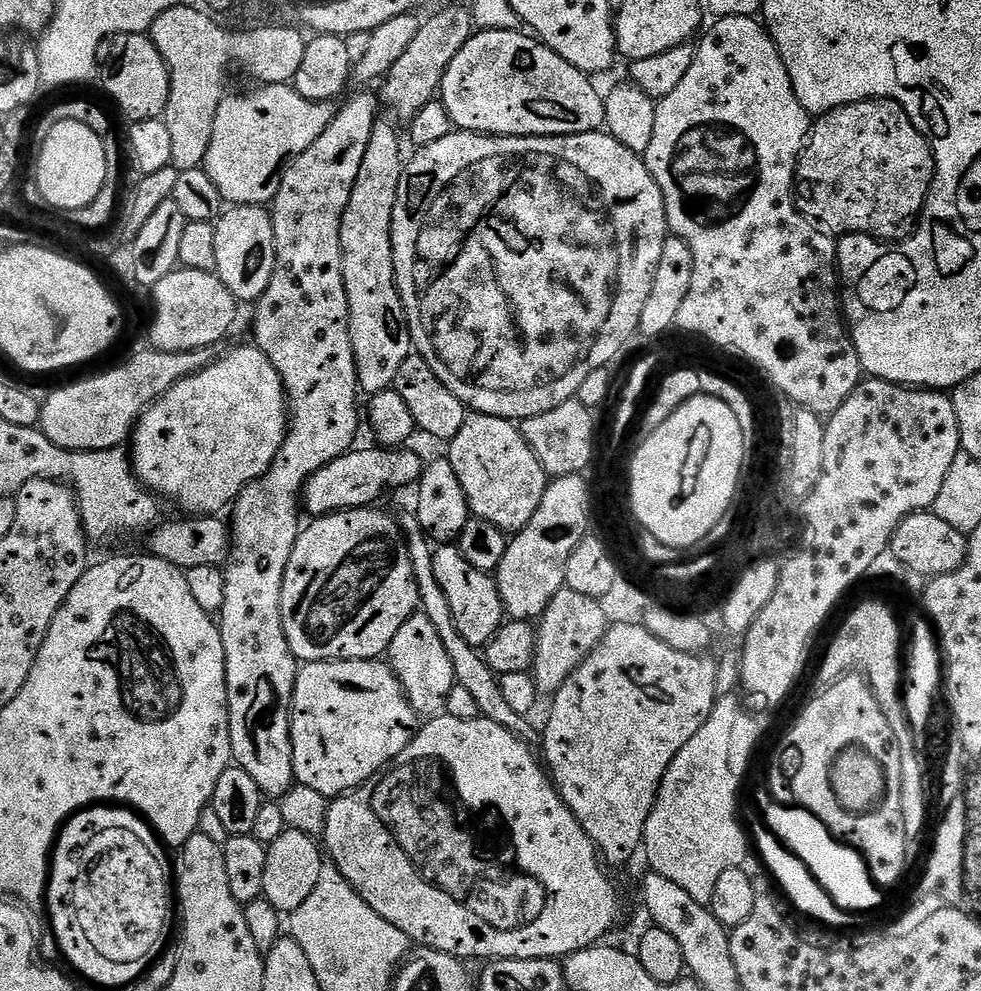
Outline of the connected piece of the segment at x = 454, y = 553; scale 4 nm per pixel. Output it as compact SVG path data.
M452 542L441 543L435 549L434 578L438 578L438 586L442 586L442 591L450 602L450 611L454 614L454 626L458 626L458 634L462 634L462 638L466 638L472 648L483 649L506 620L504 603L495 579L489 573L470 566L459 547Z

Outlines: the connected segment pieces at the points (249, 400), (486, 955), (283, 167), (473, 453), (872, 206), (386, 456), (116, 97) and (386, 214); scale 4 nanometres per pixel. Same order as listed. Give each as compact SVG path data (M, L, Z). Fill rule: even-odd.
M255 346L236 348L233 352L226 353L221 360L220 357L213 359L212 363L207 364L201 372L195 372L194 375L179 380L167 394L156 399L140 415L140 420L130 437L130 445L132 444L132 448L130 447L132 471L135 472L136 477L149 492L155 494L157 497L163 498L165 501L167 501L166 499L173 500L184 511L181 513L195 514L198 516L214 516L223 513L222 510L224 507L225 511L229 506L235 504L236 499L242 494L244 487L268 472L268 467L274 462L274 458L278 454L282 442L288 433L289 419L288 396L284 393L284 383L278 374L278 370L274 370L270 358L266 358L266 354L262 354L262 350Z
M441 714L431 717L425 724L428 725L417 731L410 746L406 746L406 750L402 750L402 754L394 758L383 772L329 803L322 844L342 878L346 878L346 882L350 882L350 886L354 886L354 890L358 890L358 894L362 894L362 898L366 898L366 902L370 902L370 906L374 906L374 910L390 922L390 926L402 930L413 945L433 948L448 958L465 962L472 962L475 956L480 962L556 960L603 941L600 939L615 926L620 916L620 896L611 878L603 872L605 869L596 843L589 838L586 830L582 830L578 818L560 797L537 753L535 756L528 749L531 747L506 730L506 726L498 726L498 722L483 718L463 720Z
M266 84L257 89L257 92L248 92L245 96L225 95L214 118L214 134L210 138L210 150L206 150L206 158L202 165L210 180L221 192L222 200L232 206L271 205L282 186L282 178L288 167L299 156L306 154L306 150L310 150L310 146L318 142L318 138L322 138L326 126L330 126L338 111L335 103L314 102L302 98L302 94L298 94L292 84Z
M481 412L469 414L462 422L462 430L458 430L447 448L446 457L465 491L469 513L477 520L485 520L496 528L501 528L505 534L521 532L530 518L534 518L534 510L538 510L538 502L542 502L542 494L548 489L550 477L542 462L538 462L534 450L530 450L519 427L513 421L497 416L487 416Z
M859 100L853 104L838 106L834 110L824 113L811 125L810 135L804 145L804 150L800 153L800 158L796 162L796 180L808 187L809 209L807 208L807 211L810 213L811 219L823 225L836 238L842 236L872 236L881 242L903 242L907 240L916 231L916 225L920 223L920 215L935 177L936 163L928 137L917 130L914 122L910 122L906 110L902 106L898 106L898 102L893 100Z
M371 446L347 452L345 456L334 458L322 470L318 470L306 482L302 493L302 508L309 517L329 516L335 512L348 512L351 508L366 508L377 503L383 492L391 488L415 485L426 469L416 452L389 450L383 446Z
M139 32L121 34L111 44L112 57L108 60L104 88L112 95L113 102L129 116L129 121L161 119L170 98L170 74L151 35Z
M384 118L377 119L374 130L370 134L370 146L366 146L366 155L362 157L362 170L358 170L358 178L354 178L354 194L350 194L350 202L346 206L346 214L342 214L342 270L344 271L344 281L346 282L346 298L350 306L350 342L354 342L354 358L356 359L356 369L358 370L358 382L360 391L364 394L375 394L377 392L389 391L396 383L398 366L406 362L408 356L413 355L412 335L408 329L408 316L404 313L404 303L400 297L400 291L396 285L396 271L394 270L394 254L392 253L392 219L394 218L394 202L398 198L398 186L404 173L406 163L406 152L400 149L400 136L396 133L396 128L390 121Z

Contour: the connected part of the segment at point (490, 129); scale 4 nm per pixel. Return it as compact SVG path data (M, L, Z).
M477 31L468 39L466 46L462 46L462 50L458 50L458 54L454 54L454 62L450 62L450 66L442 78L438 96L446 106L453 125L462 132L478 132L482 136L573 136L583 132L598 132L604 128L604 96L588 80L591 80L589 73L580 72L574 66L570 66L570 62L566 62L566 58L562 58L554 50L547 48L539 38L527 31Z

